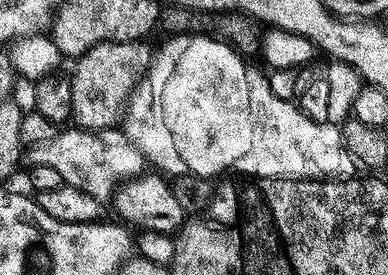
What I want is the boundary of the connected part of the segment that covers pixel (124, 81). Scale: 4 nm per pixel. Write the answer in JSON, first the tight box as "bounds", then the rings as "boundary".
{"bounds":[73,42,155,132],"boundary":[[[145,42],[135,44],[100,44],[76,61],[73,81],[73,118],[78,129],[89,132],[116,129],[122,123],[130,100],[155,64],[155,52]]]}

